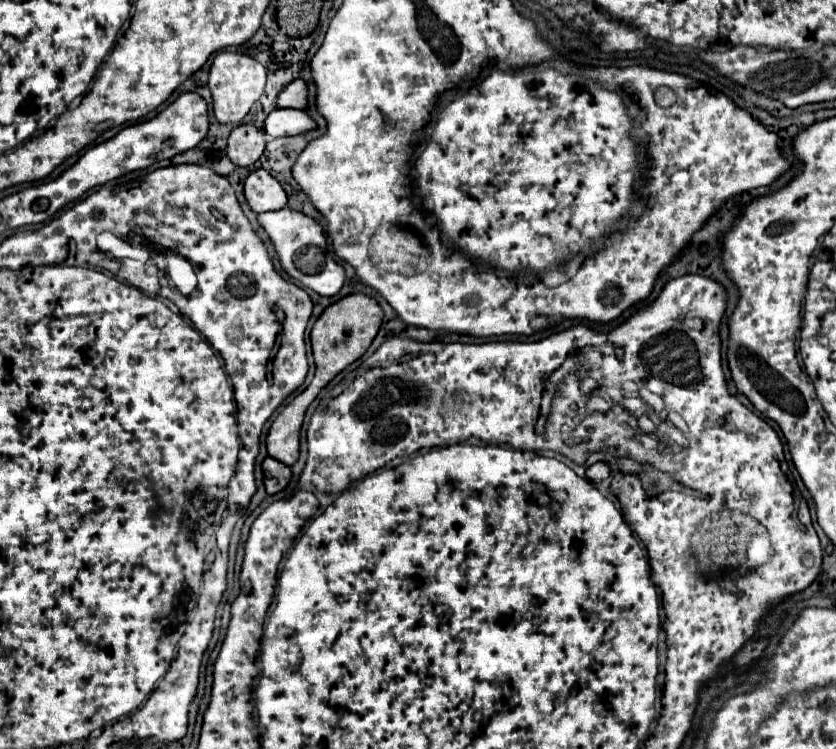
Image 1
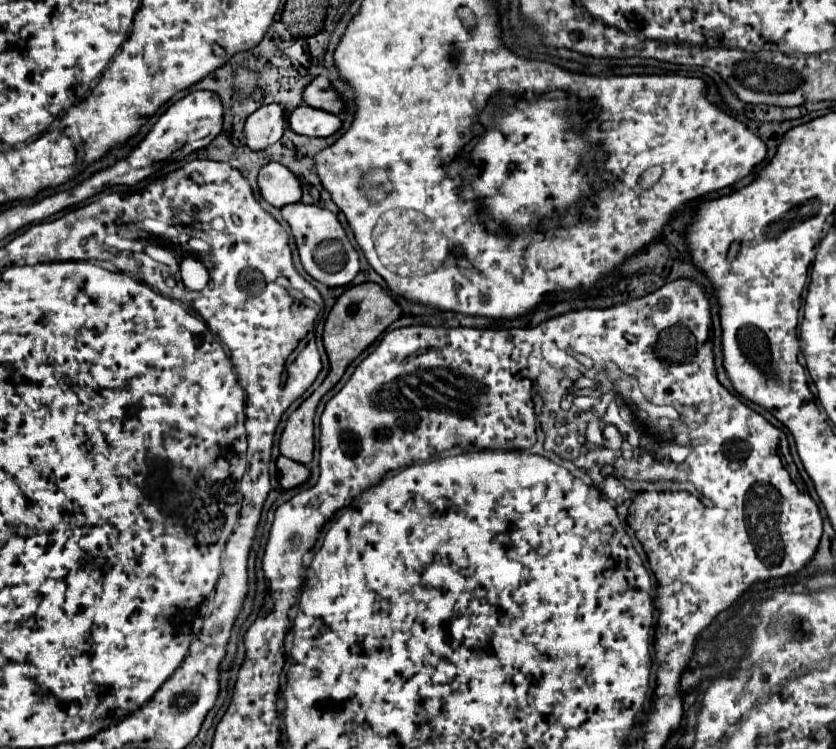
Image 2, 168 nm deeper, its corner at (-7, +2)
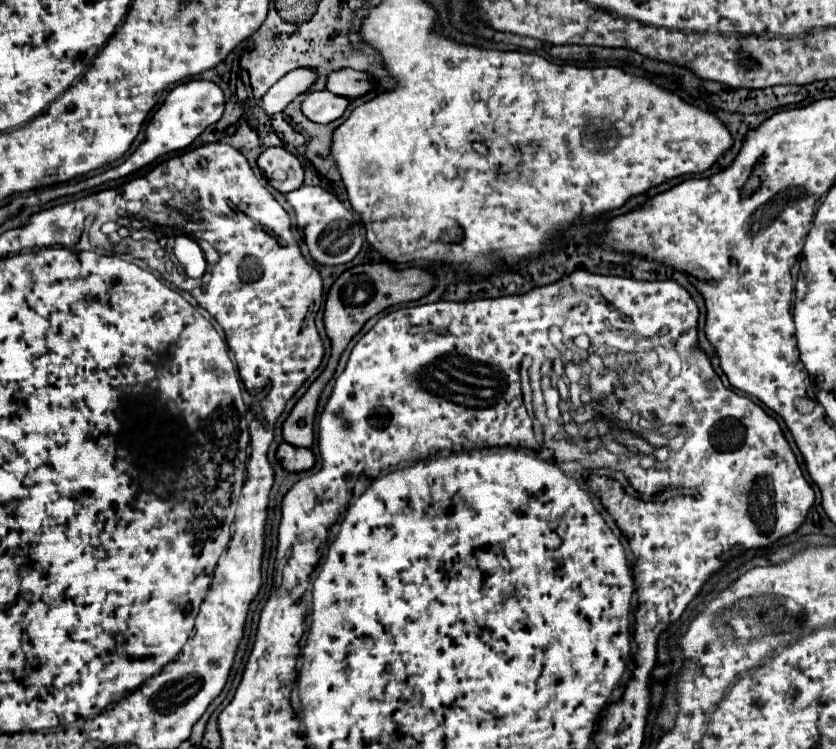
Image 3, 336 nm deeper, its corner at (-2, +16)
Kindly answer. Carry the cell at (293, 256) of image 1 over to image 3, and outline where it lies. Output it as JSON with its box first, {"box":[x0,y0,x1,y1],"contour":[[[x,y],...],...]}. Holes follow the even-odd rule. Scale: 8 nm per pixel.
{"box":[286,186,362,266],"contour":[[[300,186],[298,190],[286,194],[286,200],[294,208],[296,224],[304,232],[304,242],[314,262],[326,266],[340,266],[348,264],[360,252],[362,224],[350,210],[342,206],[342,202],[334,194],[326,192],[320,186]]]}

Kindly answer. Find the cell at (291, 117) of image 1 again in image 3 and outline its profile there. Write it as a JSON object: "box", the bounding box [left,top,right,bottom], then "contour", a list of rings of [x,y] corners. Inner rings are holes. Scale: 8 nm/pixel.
{"box":[302,92,348,124],"contour":[[[312,92],[306,96],[306,100],[302,102],[302,114],[312,120],[312,122],[318,122],[318,124],[328,124],[328,122],[334,122],[338,120],[346,106],[348,106],[348,98],[342,98],[342,96],[336,96],[332,92]]]}

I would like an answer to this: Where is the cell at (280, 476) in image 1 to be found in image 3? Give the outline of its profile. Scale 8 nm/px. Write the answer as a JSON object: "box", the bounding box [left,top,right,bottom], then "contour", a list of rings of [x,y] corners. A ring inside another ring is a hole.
{"box":[276,442,314,472],"contour":[[[286,442],[278,446],[276,458],[288,472],[304,472],[314,466],[314,454],[310,452],[310,448],[296,448]]]}

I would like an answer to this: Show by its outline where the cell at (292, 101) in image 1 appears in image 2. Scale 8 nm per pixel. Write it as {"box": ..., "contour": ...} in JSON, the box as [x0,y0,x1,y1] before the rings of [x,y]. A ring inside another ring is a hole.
{"box":[303,74,345,114],"contour":[[[323,74],[319,78],[315,78],[305,88],[303,100],[305,100],[305,104],[309,104],[313,108],[319,108],[319,110],[325,110],[325,112],[331,112],[331,114],[341,114],[343,108],[345,108],[343,100],[339,98],[335,88],[331,86],[329,78],[323,76]]]}

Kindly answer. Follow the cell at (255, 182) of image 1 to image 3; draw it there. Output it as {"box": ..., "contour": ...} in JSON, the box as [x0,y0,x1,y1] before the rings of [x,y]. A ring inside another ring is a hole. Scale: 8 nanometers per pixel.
{"box":[258,148,304,194],"contour":[[[268,148],[258,158],[258,168],[278,192],[286,194],[302,186],[304,170],[294,154],[284,148]]]}

